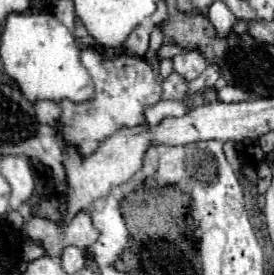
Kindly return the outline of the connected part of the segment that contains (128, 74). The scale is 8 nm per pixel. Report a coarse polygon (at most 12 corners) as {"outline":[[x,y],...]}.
{"outline":[[80,50],[96,96],[62,100],[58,134],[80,154],[144,124],[162,88],[150,62]]}

